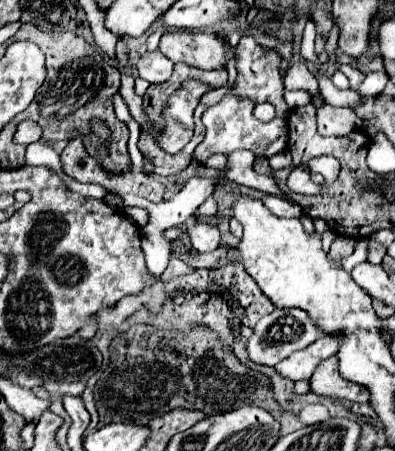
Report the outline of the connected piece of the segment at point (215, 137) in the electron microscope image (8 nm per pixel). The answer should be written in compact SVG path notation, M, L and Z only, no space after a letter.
M231 90L223 96L223 100L217 106L207 108L203 112L203 124L207 128L207 136L193 152L193 162L195 164L203 164L213 154L229 154L229 152L245 150L245 148L251 150L255 156L263 156L271 142L275 142L279 136L287 134L287 122L285 120L267 122L267 124L259 122L253 116L253 102L247 100L247 98L233 96Z

